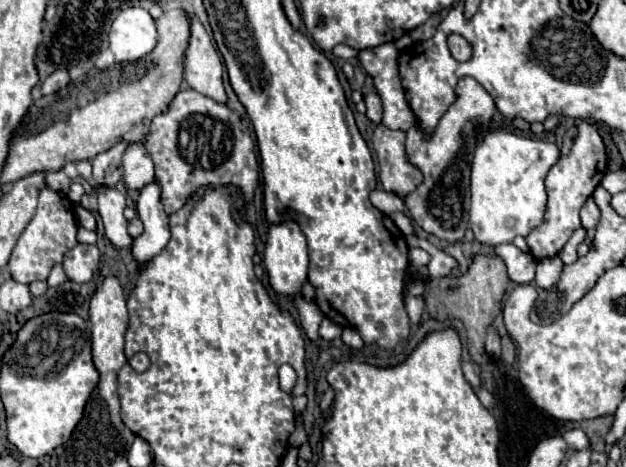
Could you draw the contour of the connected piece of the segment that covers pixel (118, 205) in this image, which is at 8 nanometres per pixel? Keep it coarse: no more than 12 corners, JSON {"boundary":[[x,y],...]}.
{"boundary":[[96,185],[106,237],[130,247],[126,197],[116,187]]}

